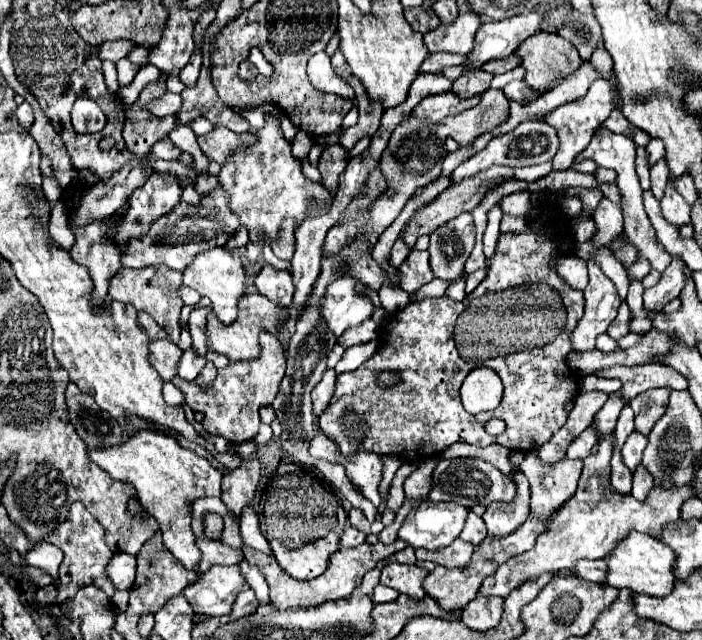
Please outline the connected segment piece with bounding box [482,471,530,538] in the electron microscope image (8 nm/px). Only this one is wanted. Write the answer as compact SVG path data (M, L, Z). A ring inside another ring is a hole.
M517 471L512 481L516 484L516 498L512 504L490 504L482 516L488 528L488 538L504 538L512 534L530 514L530 488L526 476Z

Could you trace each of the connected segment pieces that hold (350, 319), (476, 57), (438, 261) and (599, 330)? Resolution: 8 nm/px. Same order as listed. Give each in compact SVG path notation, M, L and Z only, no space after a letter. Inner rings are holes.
M344 278L326 288L326 296L322 300L322 318L336 336L342 336L348 328L360 326L364 320L372 318L374 304L368 294L356 290L356 284L356 278Z
M532 10L500 22L482 24L480 32L476 32L476 44L466 64L478 68L488 60L508 58L522 40L540 32L542 20L544 20L542 12Z
M464 212L452 218L448 224L440 226L430 236L430 264L436 278L456 280L464 262L474 248L474 222L472 214Z
M588 262L588 276L590 280L584 288L586 310L572 332L574 350L596 350L596 336L606 332L620 306L616 286L602 274L602 270L594 262Z

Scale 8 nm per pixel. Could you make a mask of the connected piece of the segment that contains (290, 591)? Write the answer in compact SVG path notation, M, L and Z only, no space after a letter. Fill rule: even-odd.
M394 540L392 544L360 544L356 548L340 548L334 552L332 560L328 562L328 568L324 574L320 574L316 580L294 580L292 576L286 576L286 572L278 566L276 558L274 556L264 556L262 552L256 552L252 548L246 546L246 556L248 556L248 562L250 564L256 564L262 572L264 572L264 578L270 586L270 604L278 610L286 610L286 608L296 608L296 606L316 606L316 604L322 604L326 600L336 600L336 598L344 598L344 596L350 596L350 592L360 586L362 582L362 576L372 570L378 560L384 560L386 556L398 552L398 550L404 550L408 544L404 540Z

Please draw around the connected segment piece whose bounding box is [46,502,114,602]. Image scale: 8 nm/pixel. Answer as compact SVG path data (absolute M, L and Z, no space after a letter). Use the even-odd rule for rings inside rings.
M72 504L70 514L64 524L60 524L48 538L54 546L58 546L64 552L64 562L60 566L60 586L58 586L58 602L70 600L82 586L94 584L100 590L104 590L108 596L114 594L112 582L106 576L106 564L112 558L112 550L104 542L104 530L98 524L98 520L80 504Z

